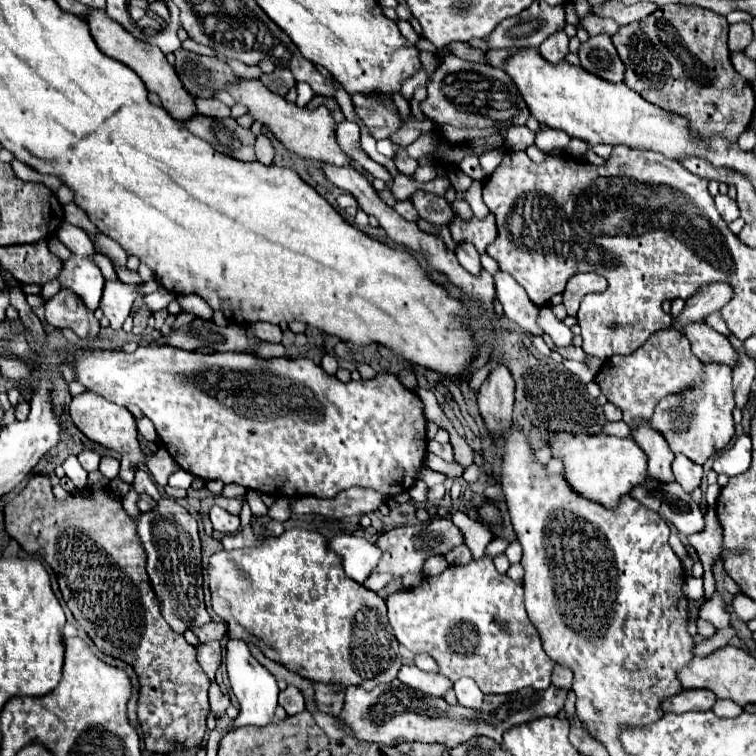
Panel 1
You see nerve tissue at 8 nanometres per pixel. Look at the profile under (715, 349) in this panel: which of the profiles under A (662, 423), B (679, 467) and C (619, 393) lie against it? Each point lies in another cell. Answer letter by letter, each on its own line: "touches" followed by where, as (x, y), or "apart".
A: touches (719, 364)
B: apart
C: touches (691, 348)

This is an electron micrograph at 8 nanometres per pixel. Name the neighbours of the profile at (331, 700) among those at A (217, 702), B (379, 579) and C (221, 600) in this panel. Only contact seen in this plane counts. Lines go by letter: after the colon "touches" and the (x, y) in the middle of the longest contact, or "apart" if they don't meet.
A: apart
B: apart
C: touches (331, 682)

